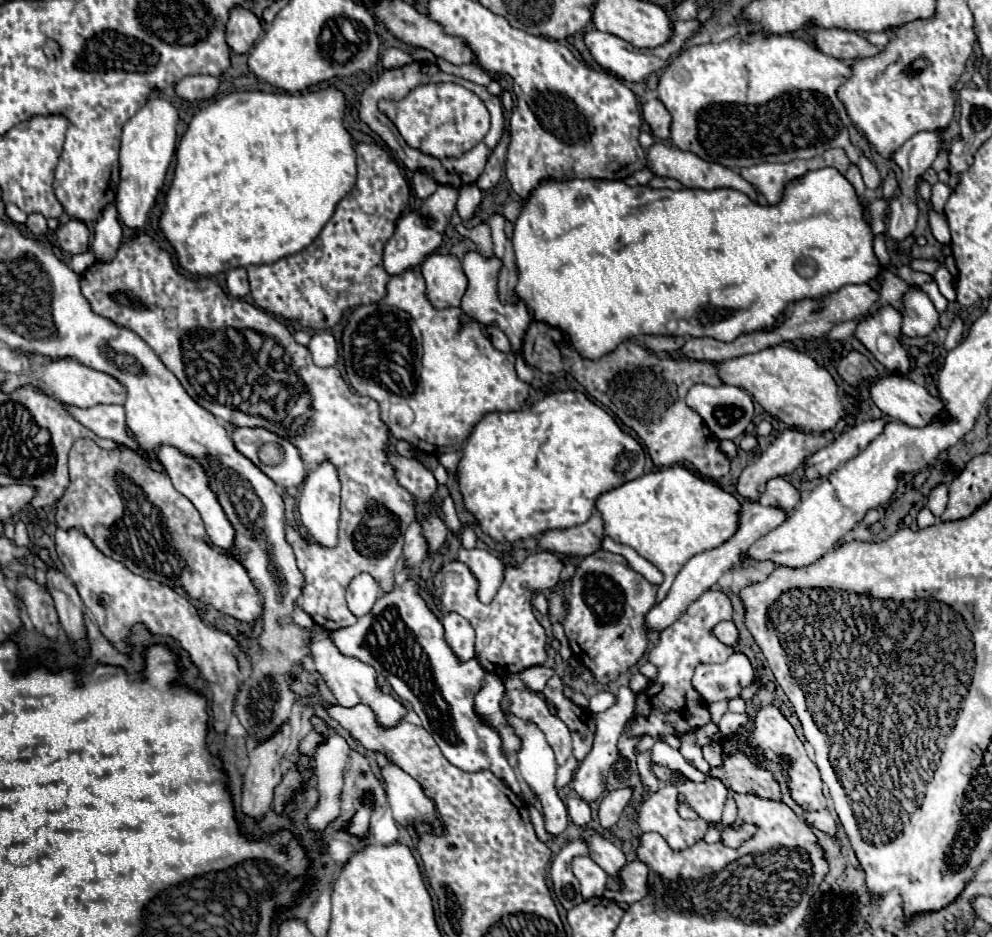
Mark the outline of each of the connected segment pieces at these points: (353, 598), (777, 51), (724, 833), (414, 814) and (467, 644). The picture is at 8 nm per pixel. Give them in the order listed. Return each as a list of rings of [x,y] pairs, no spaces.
[[[361,573],[359,577],[355,577],[347,589],[347,603],[349,603],[349,611],[355,617],[363,617],[367,615],[375,601],[381,597],[381,589],[375,583],[375,579],[367,573]]]
[[[749,33],[749,35],[735,35],[719,45],[713,45],[713,43],[707,43],[707,45],[697,45],[697,47],[691,47],[687,49],[685,53],[681,53],[679,59],[675,59],[667,71],[663,73],[661,81],[659,81],[659,99],[663,101],[663,105],[671,111],[673,115],[673,123],[671,123],[671,141],[673,145],[677,145],[679,149],[683,151],[691,151],[695,155],[699,155],[701,159],[705,161],[711,161],[711,163],[719,163],[723,167],[751,167],[751,165],[759,165],[759,163],[787,163],[787,161],[793,161],[793,159],[811,159],[815,155],[821,155],[823,151],[827,149],[833,149],[833,147],[841,147],[845,149],[845,153],[849,155],[851,163],[859,167],[861,175],[863,175],[863,181],[867,185],[867,189],[879,189],[881,187],[881,177],[879,177],[879,171],[877,167],[871,163],[869,157],[865,157],[865,153],[855,147],[849,139],[849,127],[851,127],[851,119],[847,115],[847,107],[843,105],[843,101],[837,97],[837,89],[851,77],[851,65],[833,57],[833,55],[827,55],[823,51],[819,51],[815,45],[811,45],[809,41],[801,39],[801,37],[793,37],[793,35],[771,35],[771,37],[763,37],[761,33]]]
[[[721,821],[717,823],[711,823],[711,827],[719,829],[721,831],[721,843],[725,847],[739,847],[743,845],[747,839],[751,839],[755,833],[757,833],[757,825],[753,823],[741,823],[741,825],[723,825]]]
[[[375,751],[375,761],[381,769],[387,799],[395,821],[399,821],[403,827],[407,827],[407,823],[415,825],[419,821],[431,821],[435,831],[439,833],[439,823],[435,821],[433,813],[433,801],[425,797],[421,785],[401,767],[389,761],[383,753]]]
[[[449,613],[443,617],[443,627],[445,627],[445,641],[461,661],[473,659],[473,641],[475,641],[475,631],[471,629],[469,621],[463,619],[457,613]]]

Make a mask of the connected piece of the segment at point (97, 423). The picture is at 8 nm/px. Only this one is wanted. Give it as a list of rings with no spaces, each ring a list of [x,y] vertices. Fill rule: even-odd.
[[[95,405],[95,407],[91,407],[91,409],[71,409],[71,407],[67,407],[67,409],[71,411],[71,415],[73,415],[79,423],[87,425],[95,435],[105,437],[105,439],[111,439],[111,441],[115,441],[117,445],[129,447],[129,449],[133,449],[133,451],[143,451],[143,449],[139,447],[139,443],[135,441],[135,437],[131,437],[129,429],[127,429],[125,411],[123,411],[121,405]]]

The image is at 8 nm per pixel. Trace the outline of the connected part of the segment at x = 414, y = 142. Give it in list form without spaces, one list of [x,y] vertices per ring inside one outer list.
[[[457,83],[419,85],[401,101],[379,101],[379,109],[393,121],[409,147],[435,159],[461,157],[471,151],[487,135],[491,123],[483,101]]]

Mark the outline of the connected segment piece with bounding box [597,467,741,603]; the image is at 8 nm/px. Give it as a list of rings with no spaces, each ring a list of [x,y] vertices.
[[[669,467],[641,475],[639,479],[605,493],[597,501],[597,511],[603,515],[605,533],[613,541],[633,547],[643,559],[663,571],[665,581],[659,585],[657,593],[657,603],[661,603],[671,589],[675,575],[693,555],[715,549],[737,533],[741,501],[697,473],[683,467]]]

